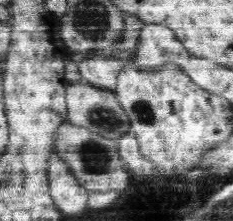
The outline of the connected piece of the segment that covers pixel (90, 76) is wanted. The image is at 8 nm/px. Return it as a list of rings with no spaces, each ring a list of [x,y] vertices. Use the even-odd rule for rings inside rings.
[[[92,54],[87,60],[78,60],[78,70],[81,76],[93,87],[114,90],[117,72],[127,62],[123,59],[111,59],[103,54]],[[91,58],[91,60],[89,60]]]

